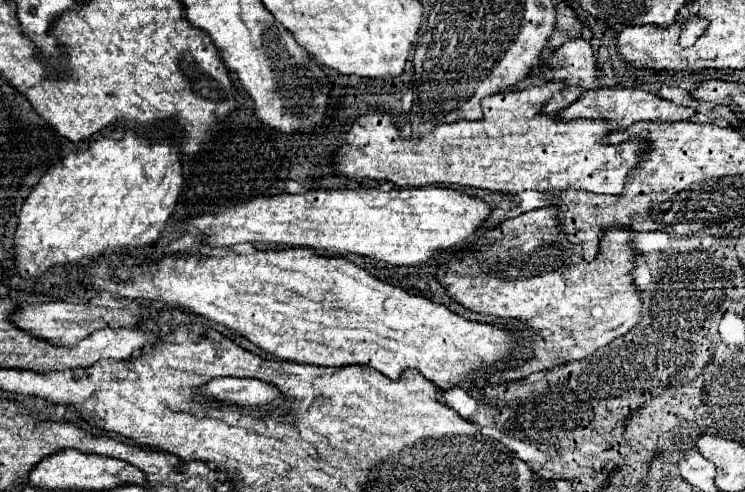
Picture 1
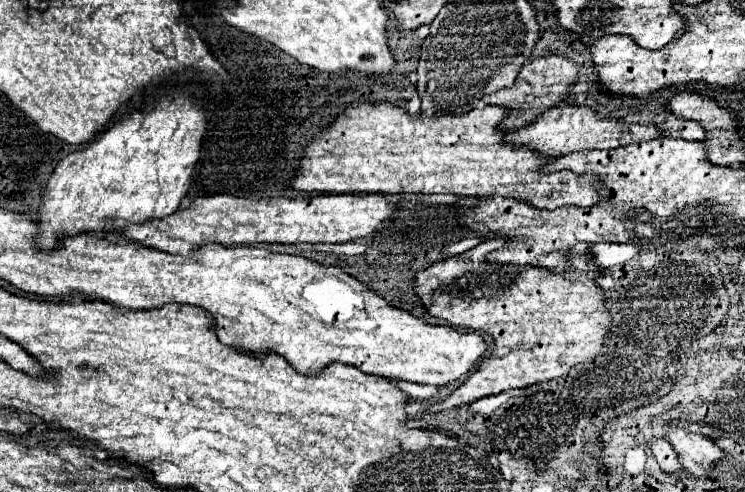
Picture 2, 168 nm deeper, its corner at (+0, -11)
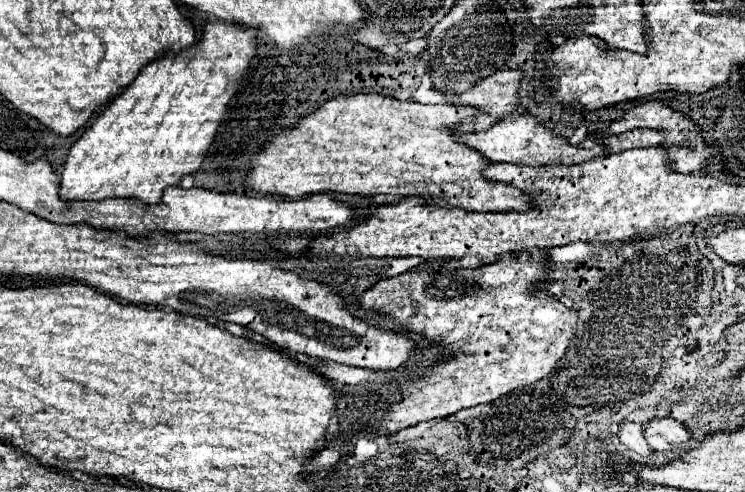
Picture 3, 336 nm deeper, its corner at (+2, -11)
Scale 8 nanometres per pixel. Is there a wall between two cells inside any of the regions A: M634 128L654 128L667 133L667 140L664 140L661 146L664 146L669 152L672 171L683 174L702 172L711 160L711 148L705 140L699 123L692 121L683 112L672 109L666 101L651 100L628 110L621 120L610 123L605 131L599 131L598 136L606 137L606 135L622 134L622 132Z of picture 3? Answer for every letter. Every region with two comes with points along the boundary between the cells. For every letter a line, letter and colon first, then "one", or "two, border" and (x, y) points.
A: one

